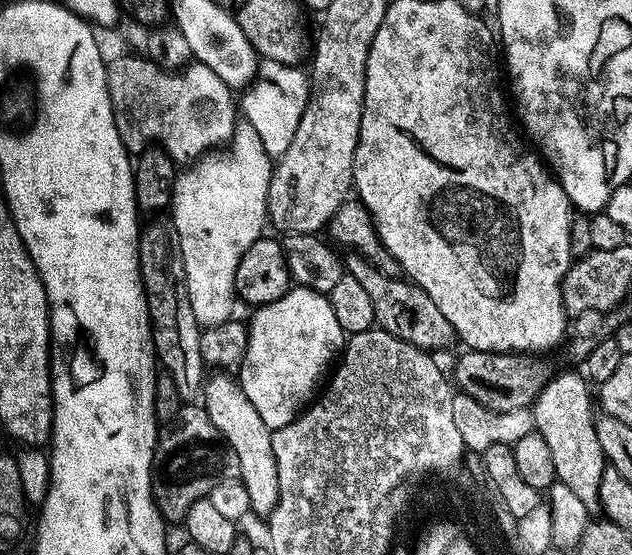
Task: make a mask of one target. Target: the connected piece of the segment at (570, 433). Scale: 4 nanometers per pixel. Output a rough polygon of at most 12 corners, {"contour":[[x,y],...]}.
{"contour":[[557,371],[530,411],[556,480],[600,508],[593,393]]}

